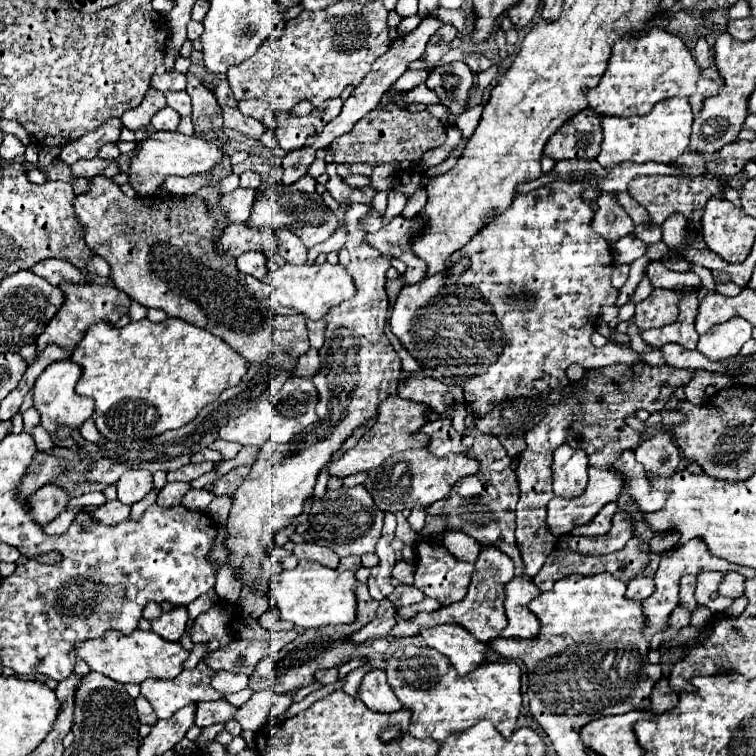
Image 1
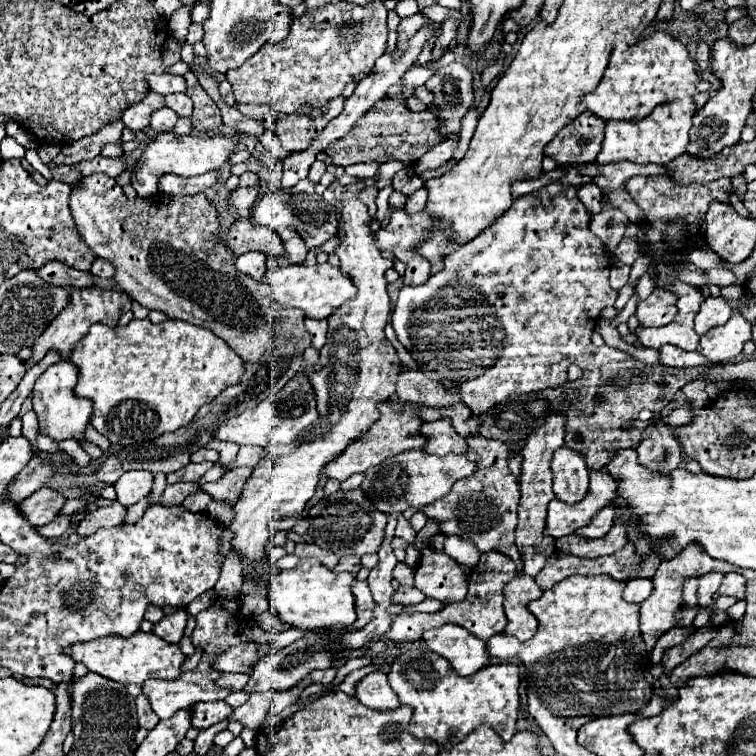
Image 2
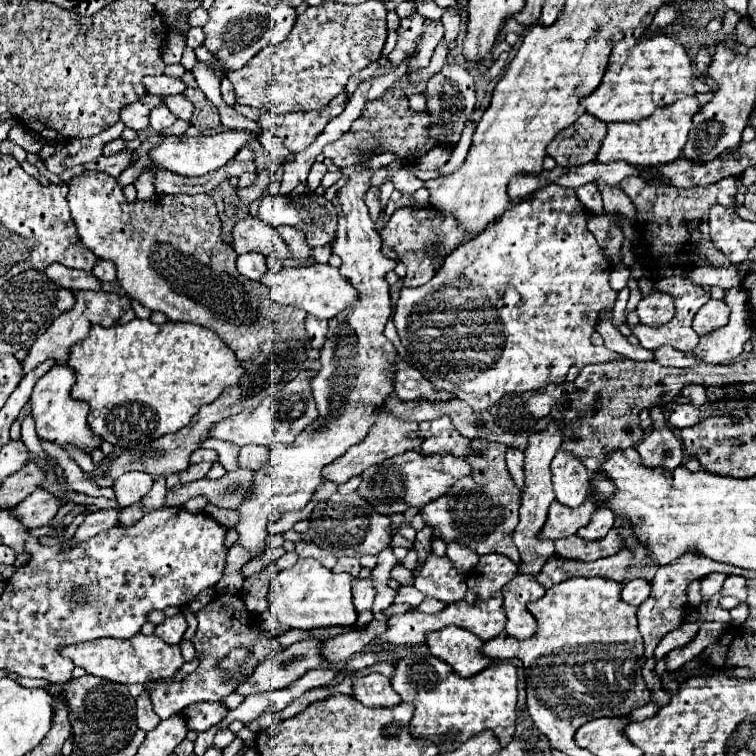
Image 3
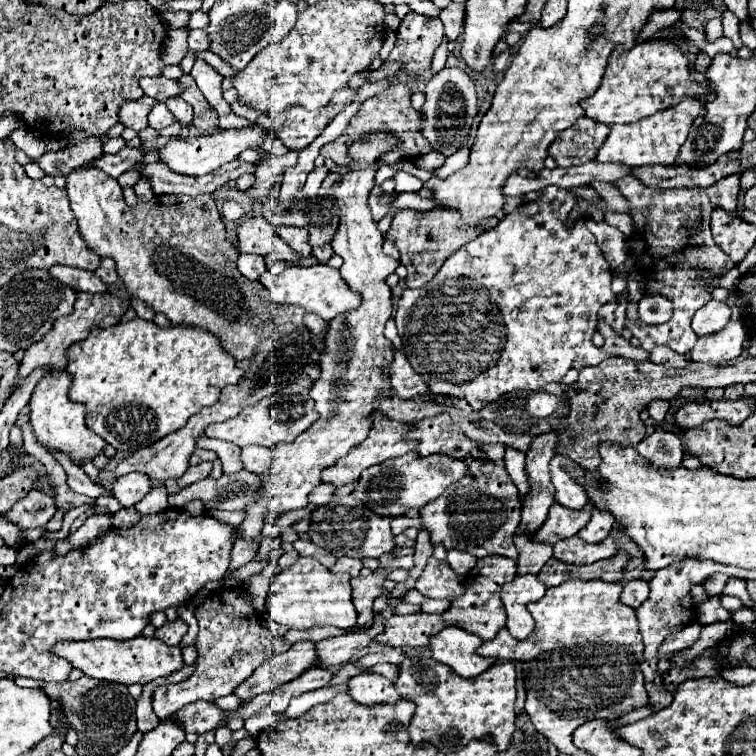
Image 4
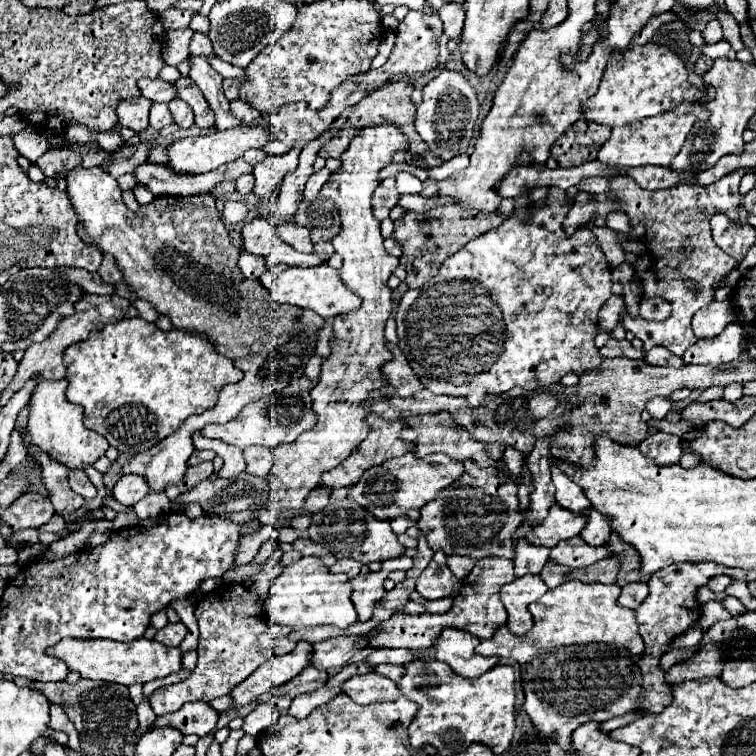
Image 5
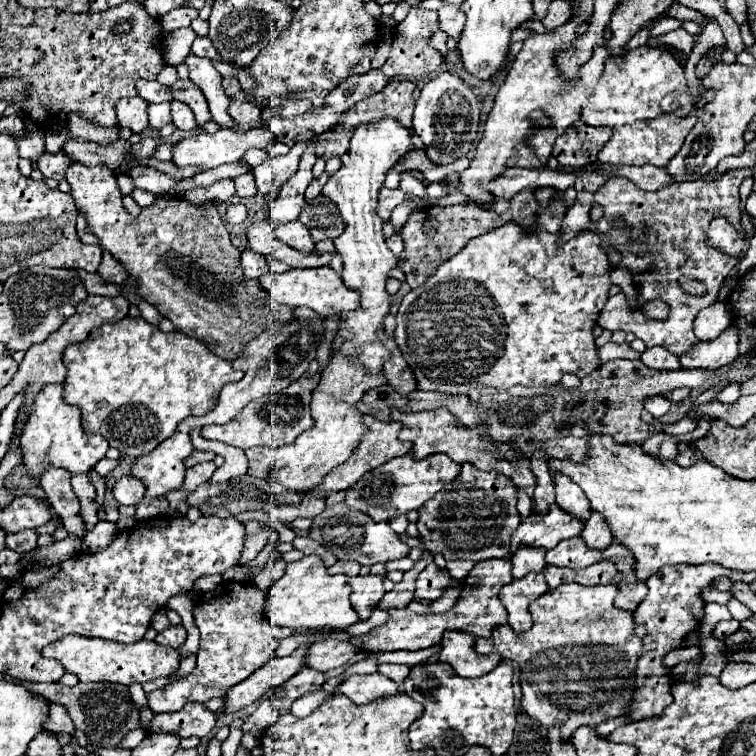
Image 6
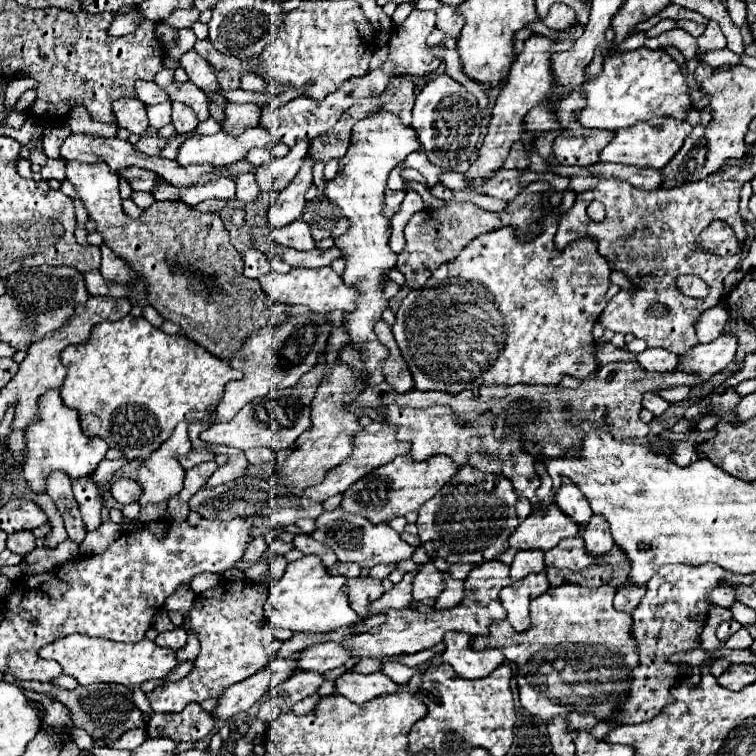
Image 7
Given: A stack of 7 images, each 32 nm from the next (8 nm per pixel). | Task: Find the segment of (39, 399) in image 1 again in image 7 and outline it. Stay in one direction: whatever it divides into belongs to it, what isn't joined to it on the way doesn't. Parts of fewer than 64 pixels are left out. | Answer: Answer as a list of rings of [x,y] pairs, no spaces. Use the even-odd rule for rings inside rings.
[[[46,392],[44,398],[40,398],[40,422],[28,428],[26,446],[28,446],[28,460],[24,466],[24,478],[34,494],[46,492],[46,478],[54,470],[64,472],[72,482],[92,476],[108,450],[108,444],[104,444],[104,440],[100,438],[88,440],[80,432],[78,412],[62,404],[60,392]]]

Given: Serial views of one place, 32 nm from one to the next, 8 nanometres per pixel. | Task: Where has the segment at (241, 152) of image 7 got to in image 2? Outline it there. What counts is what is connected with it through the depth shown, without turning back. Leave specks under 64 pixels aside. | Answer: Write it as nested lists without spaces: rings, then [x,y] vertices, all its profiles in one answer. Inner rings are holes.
[[[162,132],[156,136],[156,142],[152,142],[142,158],[136,162],[132,186],[136,188],[140,198],[150,198],[156,194],[158,178],[162,174],[178,174],[178,176],[200,176],[210,170],[218,170],[234,152],[234,148],[240,144],[242,134],[216,134],[210,138],[194,138],[194,136],[176,136],[172,132]]]

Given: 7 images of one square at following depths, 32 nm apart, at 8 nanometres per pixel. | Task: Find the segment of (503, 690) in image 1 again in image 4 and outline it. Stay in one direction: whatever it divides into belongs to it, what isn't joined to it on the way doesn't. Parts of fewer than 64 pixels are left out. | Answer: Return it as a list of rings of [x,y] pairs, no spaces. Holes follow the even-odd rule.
[[[410,656],[400,664],[400,676],[396,680],[396,690],[400,692],[402,698],[412,700],[416,704],[416,714],[414,714],[410,728],[408,728],[410,740],[414,744],[430,742],[442,754],[458,752],[470,740],[486,740],[486,738],[492,738],[492,742],[498,746],[498,752],[502,752],[510,746],[510,740],[514,734],[514,720],[516,720],[516,712],[514,712],[516,672],[514,672],[514,666],[510,662],[494,664],[482,676],[476,676],[476,678],[460,678],[458,674],[452,672],[452,668],[436,662],[434,658]]]

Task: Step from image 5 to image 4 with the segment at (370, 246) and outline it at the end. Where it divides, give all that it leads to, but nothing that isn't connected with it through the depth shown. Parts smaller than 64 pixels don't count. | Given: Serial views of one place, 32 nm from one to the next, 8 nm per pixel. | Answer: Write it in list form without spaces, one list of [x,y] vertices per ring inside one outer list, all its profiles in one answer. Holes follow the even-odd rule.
[[[392,130],[366,132],[348,150],[350,162],[346,166],[350,170],[338,176],[334,184],[336,188],[332,186],[328,190],[322,190],[322,194],[334,198],[340,208],[340,228],[330,242],[334,252],[344,258],[340,276],[348,280],[346,284],[352,290],[358,290],[358,294],[362,296],[362,304],[360,308],[348,310],[330,322],[326,352],[320,358],[322,374],[310,390],[320,418],[312,428],[308,428],[308,432],[302,432],[296,442],[278,444],[274,448],[274,464],[270,472],[262,474],[264,494],[256,504],[250,504],[246,508],[248,516],[240,526],[242,538],[258,538],[264,528],[264,514],[270,510],[306,508],[308,494],[322,482],[322,470],[334,466],[350,452],[352,446],[358,446],[368,436],[368,430],[372,426],[368,416],[372,414],[376,394],[384,388],[390,388],[390,380],[388,376],[384,376],[384,368],[394,358],[392,344],[384,336],[384,324],[392,316],[390,286],[386,284],[386,278],[398,268],[400,262],[382,252],[384,238],[370,214],[368,196],[370,190],[376,186],[374,176],[380,160],[398,144],[400,138],[394,136]],[[290,482],[302,482],[302,486],[292,486]]]

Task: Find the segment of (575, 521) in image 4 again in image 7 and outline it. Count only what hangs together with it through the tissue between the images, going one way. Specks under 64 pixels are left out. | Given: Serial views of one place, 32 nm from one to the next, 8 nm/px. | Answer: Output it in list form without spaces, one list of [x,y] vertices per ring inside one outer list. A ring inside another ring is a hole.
[[[550,504],[546,510],[532,512],[520,526],[510,534],[508,538],[508,550],[498,556],[500,562],[512,564],[516,552],[520,550],[550,550],[554,548],[562,538],[578,536],[576,524],[564,516],[556,508],[556,504]]]

